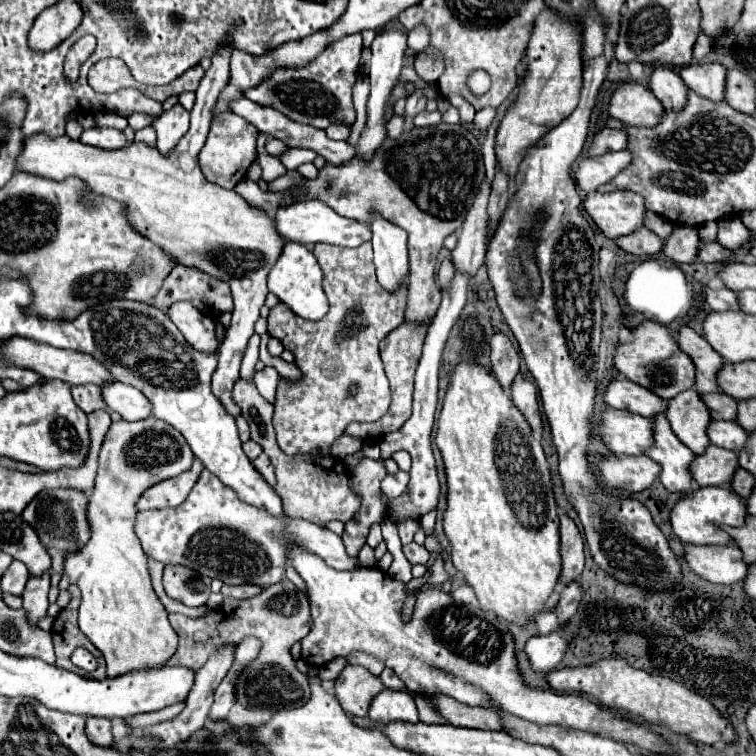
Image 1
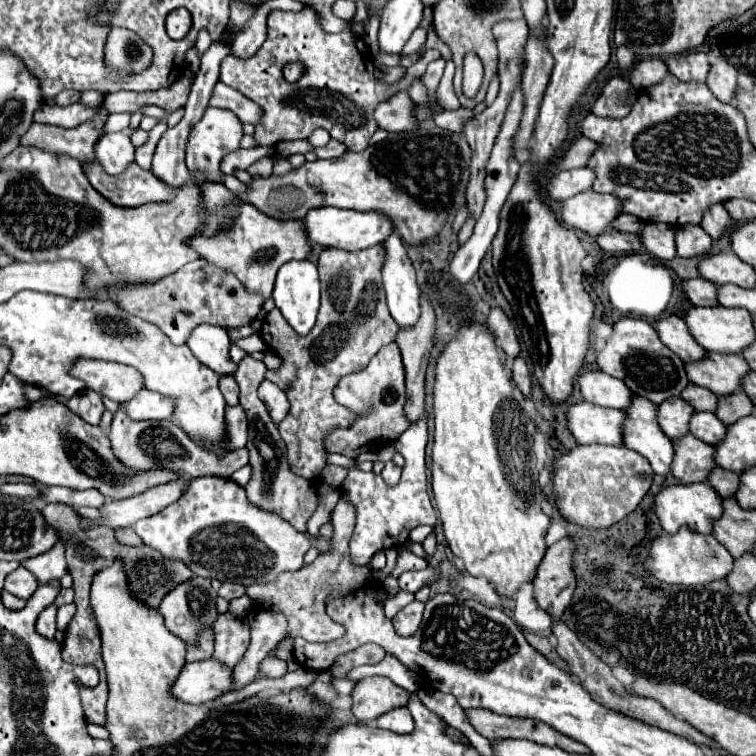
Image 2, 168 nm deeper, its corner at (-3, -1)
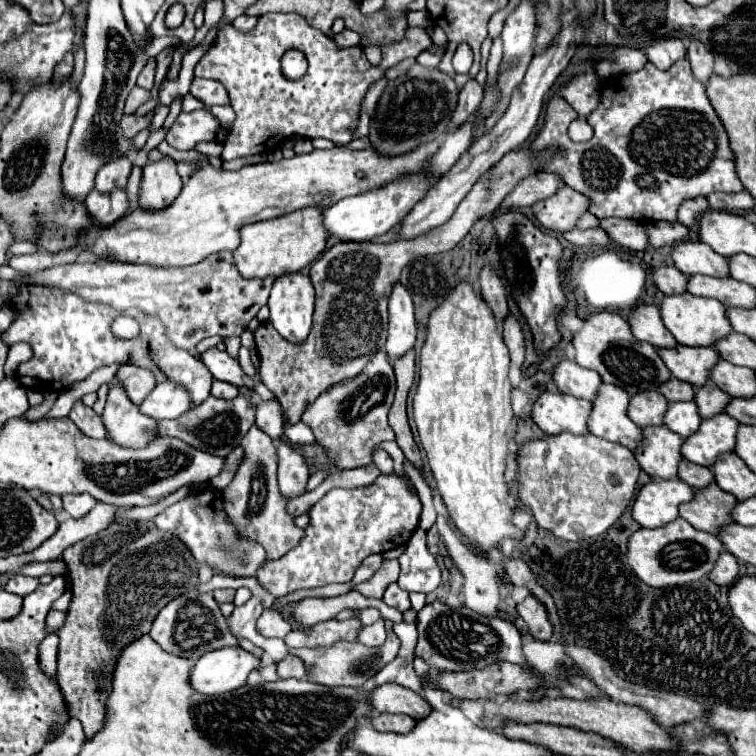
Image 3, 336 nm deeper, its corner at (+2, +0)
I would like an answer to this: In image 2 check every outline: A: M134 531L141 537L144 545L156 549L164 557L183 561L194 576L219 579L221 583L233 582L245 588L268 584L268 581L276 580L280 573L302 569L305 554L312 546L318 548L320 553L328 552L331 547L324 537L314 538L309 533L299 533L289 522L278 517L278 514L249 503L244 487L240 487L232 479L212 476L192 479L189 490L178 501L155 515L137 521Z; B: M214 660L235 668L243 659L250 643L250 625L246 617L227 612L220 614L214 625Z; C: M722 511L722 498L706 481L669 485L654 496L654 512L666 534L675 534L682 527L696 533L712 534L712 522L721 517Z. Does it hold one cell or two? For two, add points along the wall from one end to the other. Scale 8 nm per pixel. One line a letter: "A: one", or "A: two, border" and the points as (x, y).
A: one
B: one
C: one

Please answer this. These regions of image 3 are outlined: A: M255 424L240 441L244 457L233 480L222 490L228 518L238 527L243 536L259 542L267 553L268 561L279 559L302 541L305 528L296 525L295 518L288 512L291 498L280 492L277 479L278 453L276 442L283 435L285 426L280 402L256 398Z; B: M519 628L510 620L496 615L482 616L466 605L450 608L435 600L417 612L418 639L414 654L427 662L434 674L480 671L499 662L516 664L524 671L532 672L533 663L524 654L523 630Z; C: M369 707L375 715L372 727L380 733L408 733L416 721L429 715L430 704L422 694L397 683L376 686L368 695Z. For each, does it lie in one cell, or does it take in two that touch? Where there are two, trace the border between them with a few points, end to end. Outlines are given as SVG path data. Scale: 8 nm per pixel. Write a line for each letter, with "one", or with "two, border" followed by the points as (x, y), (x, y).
A: two, border (255, 425), (267, 433), (275, 442)
B: one
C: two, border (375, 714), (377, 712), (405, 714), (416, 720)

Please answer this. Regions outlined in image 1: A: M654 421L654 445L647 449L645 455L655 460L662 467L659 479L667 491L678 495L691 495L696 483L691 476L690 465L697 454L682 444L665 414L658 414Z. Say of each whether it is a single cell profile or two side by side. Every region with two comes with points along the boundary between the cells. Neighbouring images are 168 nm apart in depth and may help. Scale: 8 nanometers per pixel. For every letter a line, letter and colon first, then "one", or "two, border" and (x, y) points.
A: one

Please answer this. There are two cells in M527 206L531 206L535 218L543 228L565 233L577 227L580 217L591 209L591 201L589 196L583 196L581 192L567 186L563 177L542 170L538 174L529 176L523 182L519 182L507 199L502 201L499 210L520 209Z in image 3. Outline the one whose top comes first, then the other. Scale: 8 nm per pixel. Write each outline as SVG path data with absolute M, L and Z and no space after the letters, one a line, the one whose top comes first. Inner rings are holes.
M543 170L533 176L529 176L510 192L507 199L504 199L499 207L503 209L520 209L533 206L541 200L547 200L555 196L559 189L566 186L563 177L558 174Z
M566 185L560 188L555 196L547 200L541 200L531 208L533 214L535 214L535 218L543 228L552 230L553 232L565 233L577 227L580 217L591 209L591 201L589 196L583 196L581 192L577 192L576 189Z

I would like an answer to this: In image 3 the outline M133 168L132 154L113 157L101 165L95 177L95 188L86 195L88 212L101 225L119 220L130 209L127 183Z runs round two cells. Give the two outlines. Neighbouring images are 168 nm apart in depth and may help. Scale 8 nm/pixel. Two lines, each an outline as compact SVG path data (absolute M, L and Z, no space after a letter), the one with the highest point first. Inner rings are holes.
M132 154L113 157L101 165L95 177L95 188L100 192L110 192L114 187L125 187L133 168Z
M114 187L104 193L93 188L86 195L84 204L88 212L101 225L108 226L119 220L130 209L127 187Z

